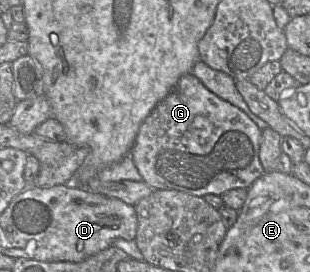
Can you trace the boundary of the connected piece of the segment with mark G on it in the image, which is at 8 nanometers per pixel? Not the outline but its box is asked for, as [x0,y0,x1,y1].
[129,73,265,197]

